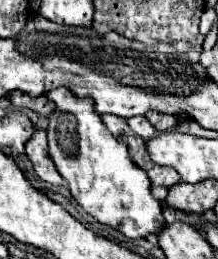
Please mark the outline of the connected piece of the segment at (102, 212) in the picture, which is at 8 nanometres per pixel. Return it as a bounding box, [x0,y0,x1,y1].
[47,88,165,238]

